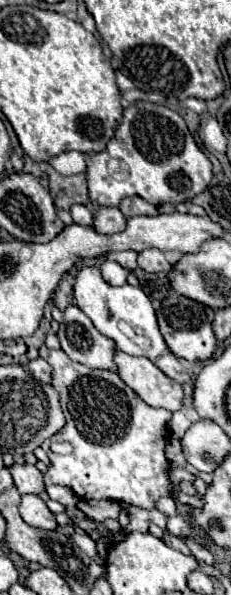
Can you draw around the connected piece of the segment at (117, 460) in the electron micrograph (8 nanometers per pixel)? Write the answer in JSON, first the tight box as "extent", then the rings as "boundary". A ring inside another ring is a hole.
{"extent":[39,347,173,509],"boundary":[[[47,347],[39,349],[39,355],[53,367],[53,379],[51,385],[59,393],[59,403],[63,409],[63,415],[67,423],[61,431],[57,431],[53,437],[45,439],[41,443],[43,451],[47,453],[51,465],[43,473],[45,485],[61,485],[71,489],[79,499],[111,499],[111,501],[123,501],[131,505],[139,505],[145,509],[153,509],[155,501],[159,497],[169,495],[173,489],[169,481],[169,461],[165,457],[165,445],[169,441],[169,429],[167,421],[171,419],[171,413],[167,409],[155,409],[143,403],[143,399],[133,393],[113,371],[101,371],[91,369],[87,365],[81,365],[77,361],[71,361],[61,349],[53,351]],[[51,443],[69,443],[73,447],[67,455],[57,455],[49,449]]]}

